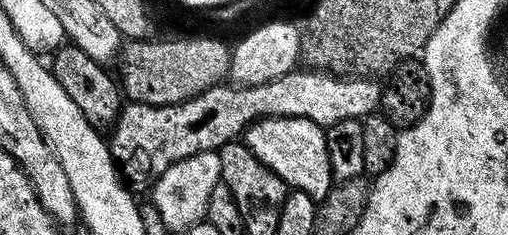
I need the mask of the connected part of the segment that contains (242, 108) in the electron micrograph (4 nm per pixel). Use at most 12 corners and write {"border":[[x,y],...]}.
{"border":[[296,72],[183,106],[128,105],[110,139],[132,187],[222,151],[260,120],[334,128],[374,81]]}

